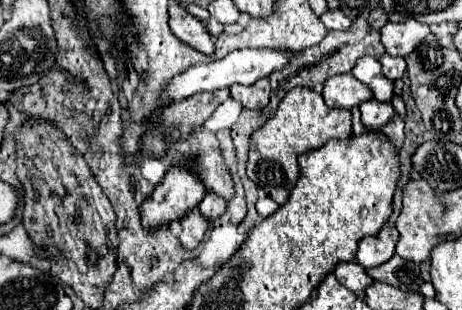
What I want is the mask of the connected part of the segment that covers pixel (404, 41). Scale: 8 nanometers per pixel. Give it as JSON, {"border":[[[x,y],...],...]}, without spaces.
{"border":[[[415,19],[401,21],[401,23],[389,21],[381,29],[381,43],[385,45],[385,51],[389,55],[407,57],[419,45],[419,41],[423,41],[427,33],[429,33],[429,27]]]}

